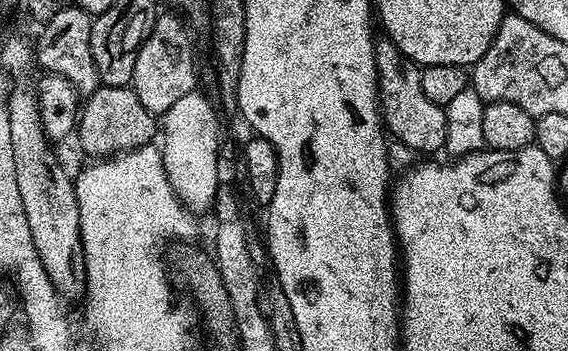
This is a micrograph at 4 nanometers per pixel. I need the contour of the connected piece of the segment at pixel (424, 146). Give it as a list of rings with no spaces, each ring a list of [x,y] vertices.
[[[386,38],[380,39],[376,43],[375,61],[379,71],[379,107],[383,114],[386,131],[392,137],[395,135],[399,139],[398,143],[402,147],[410,148],[412,153],[431,152],[427,154],[435,154],[438,148],[440,150],[444,147],[447,140],[446,110],[444,105],[433,102],[425,95],[425,90],[421,87],[423,68],[412,62],[412,60],[408,60],[405,54],[401,54],[401,50],[397,50],[394,42]]]

